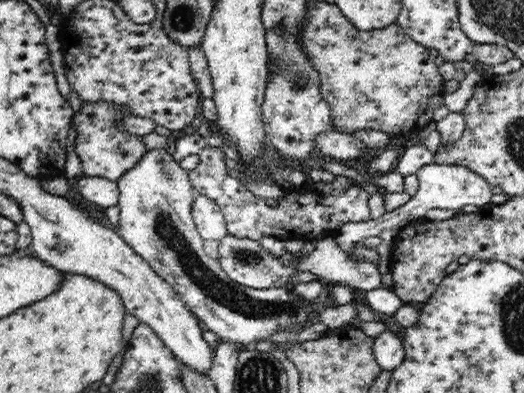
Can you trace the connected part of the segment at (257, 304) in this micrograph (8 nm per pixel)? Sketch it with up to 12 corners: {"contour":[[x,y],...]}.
{"contour":[[175,140],[117,179],[116,232],[242,347],[316,322],[314,292],[232,283]]}

